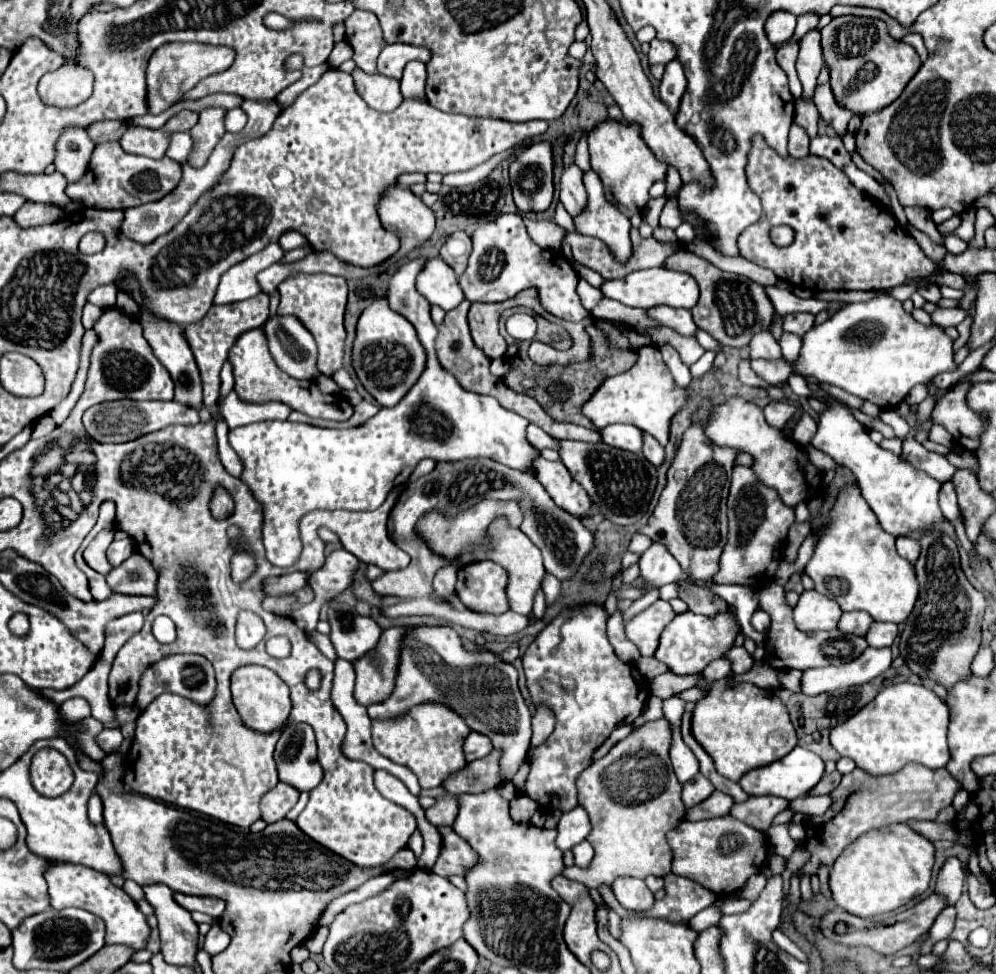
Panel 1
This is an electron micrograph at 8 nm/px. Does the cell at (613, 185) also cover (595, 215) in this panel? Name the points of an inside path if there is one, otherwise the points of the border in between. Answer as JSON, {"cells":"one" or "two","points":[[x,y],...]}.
{"cells":"two","points":[[591,169],[599,176],[599,181],[602,183],[604,196],[607,198],[607,201],[630,219]]}

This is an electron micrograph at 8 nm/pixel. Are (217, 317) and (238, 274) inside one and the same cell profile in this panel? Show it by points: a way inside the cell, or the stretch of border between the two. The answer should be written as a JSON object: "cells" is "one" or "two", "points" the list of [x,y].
{"cells":"two","points":[[213,303],[220,305],[229,304],[235,301],[249,300],[250,298],[253,298],[254,296],[257,296],[258,294],[261,294],[263,292]]}

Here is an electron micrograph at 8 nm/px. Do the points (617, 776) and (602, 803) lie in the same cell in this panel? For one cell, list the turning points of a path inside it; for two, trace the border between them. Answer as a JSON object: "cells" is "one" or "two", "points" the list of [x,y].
{"cells":"one","points":[[610,792]]}

